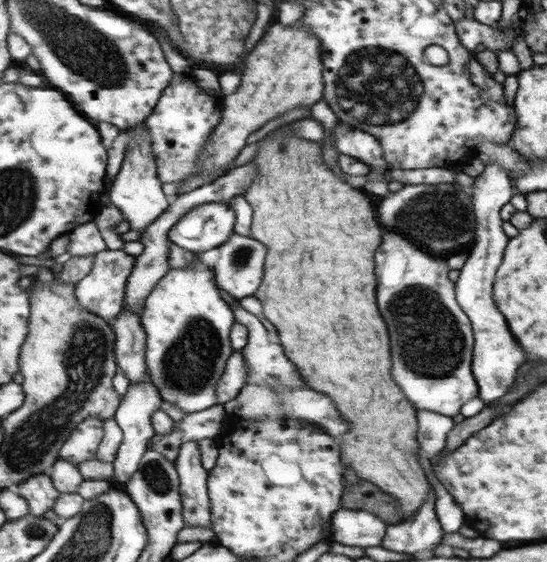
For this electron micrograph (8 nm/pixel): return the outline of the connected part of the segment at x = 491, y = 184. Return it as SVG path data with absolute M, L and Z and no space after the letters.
M488 164L485 171L475 177L472 189L478 238L457 279L457 301L473 321L473 371L479 384L479 396L484 400L500 400L516 382L518 368L526 362L526 350L516 342L504 314L494 302L495 279L510 240L505 234L505 220L501 217L501 210L517 193L517 188L512 187L512 179L510 172L501 164Z

